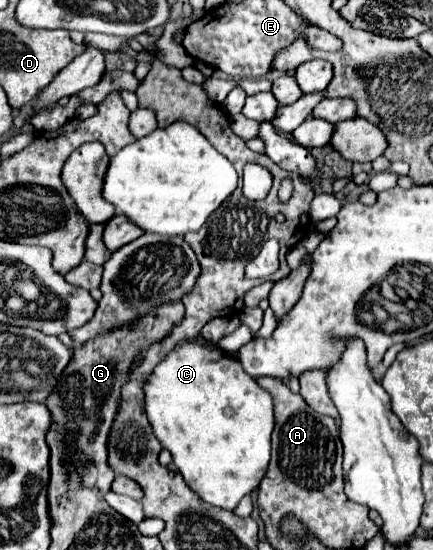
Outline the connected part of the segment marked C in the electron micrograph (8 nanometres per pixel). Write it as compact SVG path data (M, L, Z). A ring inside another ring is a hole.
M186 342L172 350L150 374L146 386L146 414L154 428L154 436L172 454L178 472L186 484L208 504L234 510L238 502L258 488L270 462L270 434L274 428L272 396L248 376L242 364L228 352Z

